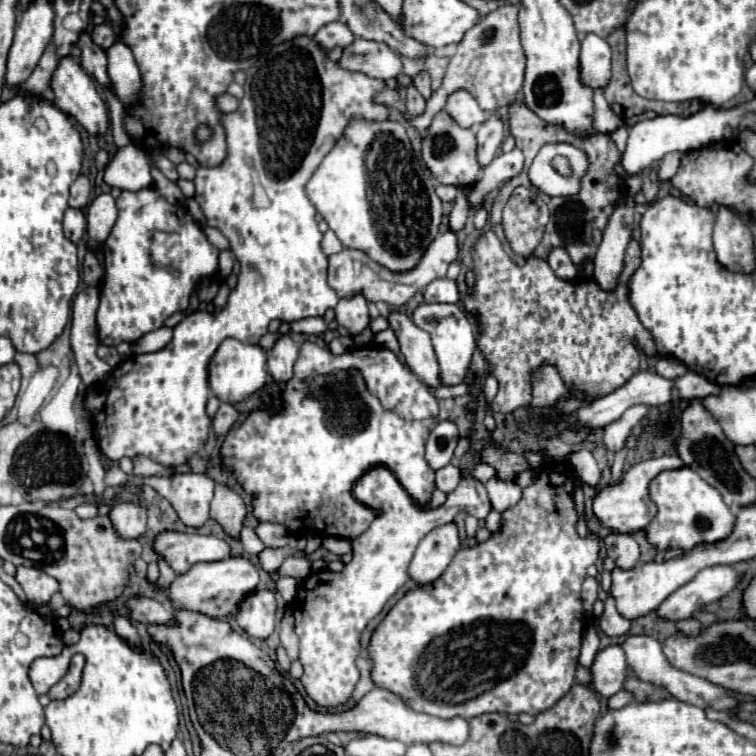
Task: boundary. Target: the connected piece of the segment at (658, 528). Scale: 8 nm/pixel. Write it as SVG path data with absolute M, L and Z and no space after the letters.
M691 468L665 470L649 484L649 494L659 510L653 522L645 528L647 540L657 548L691 550L697 544L713 544L725 540L735 526L735 514L725 506L721 494L701 480Z

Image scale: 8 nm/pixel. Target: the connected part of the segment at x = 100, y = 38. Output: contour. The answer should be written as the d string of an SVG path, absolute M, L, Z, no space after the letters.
M99 24L99 26L93 28L91 38L93 38L93 42L95 42L99 48L107 50L107 48L111 48L113 42L115 42L115 32L113 32L113 28L111 28L109 24Z

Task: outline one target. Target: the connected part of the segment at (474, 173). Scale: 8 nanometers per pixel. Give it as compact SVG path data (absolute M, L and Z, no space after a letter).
M441 110L431 126L427 128L427 136L423 138L423 160L431 174L441 182L441 184L451 184L451 186L471 186L477 182L481 174L481 166L477 162L475 154L477 142L473 130L461 128L445 110Z

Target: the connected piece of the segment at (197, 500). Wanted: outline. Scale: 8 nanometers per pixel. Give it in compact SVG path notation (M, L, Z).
M155 478L155 490L171 502L183 524L195 528L209 520L213 488L213 478Z

